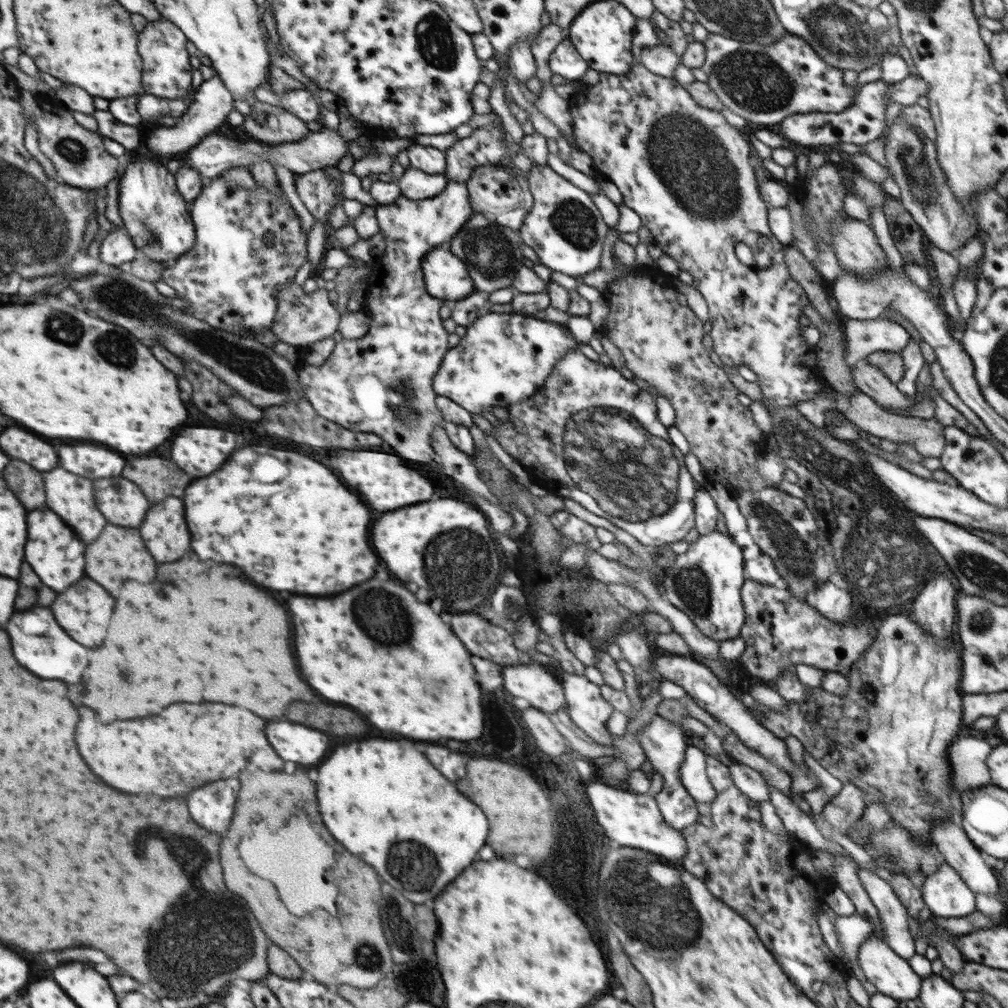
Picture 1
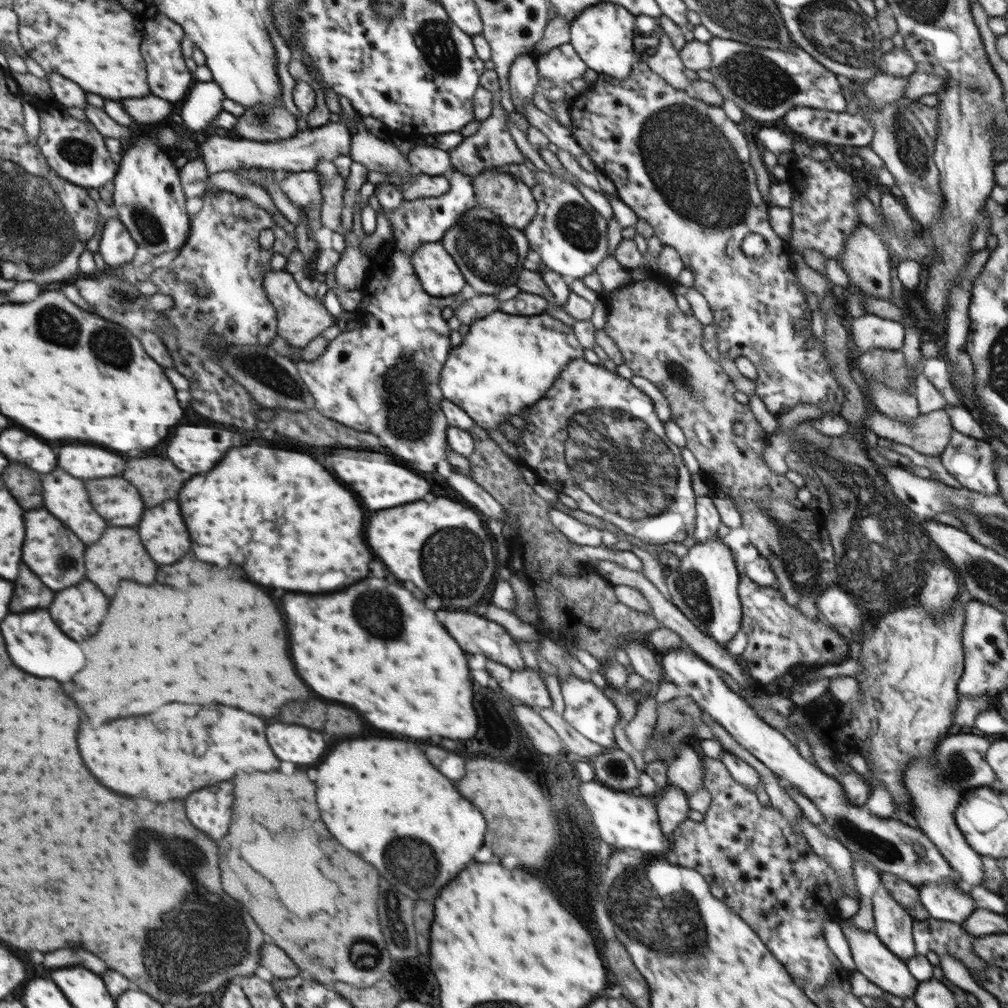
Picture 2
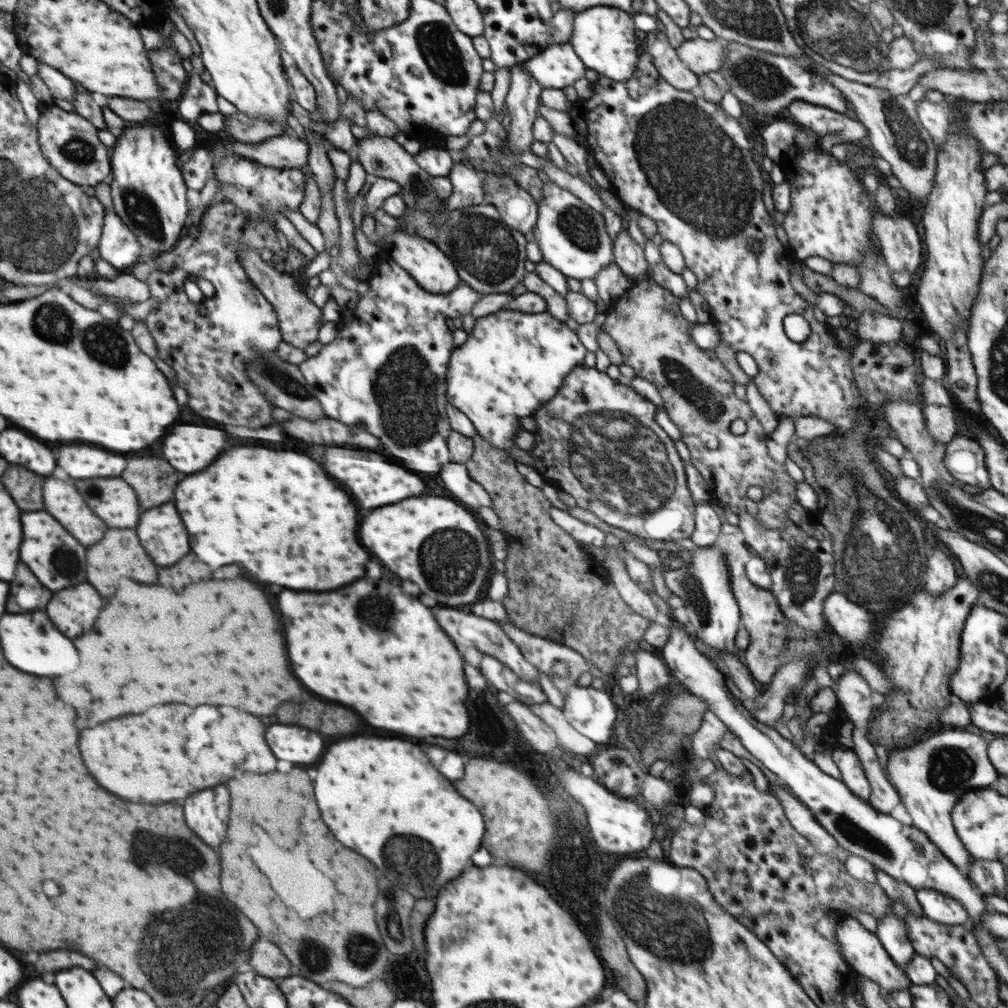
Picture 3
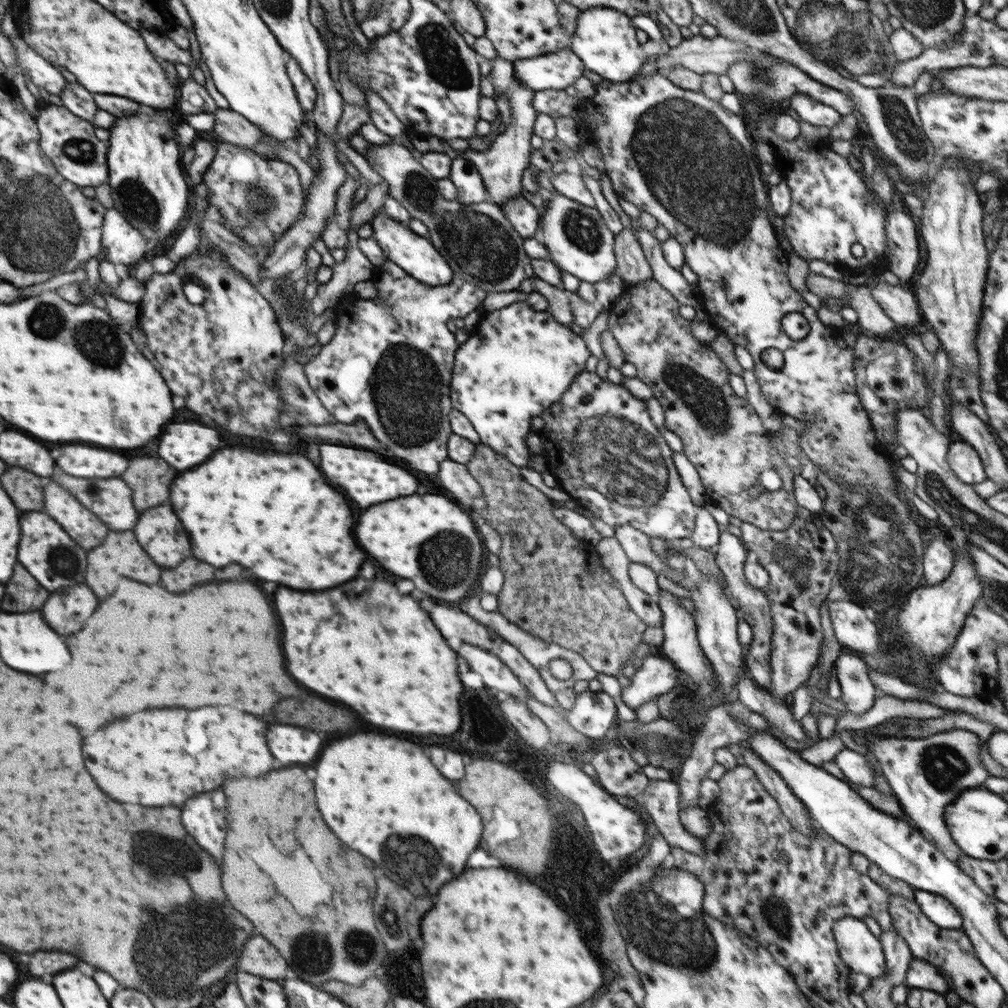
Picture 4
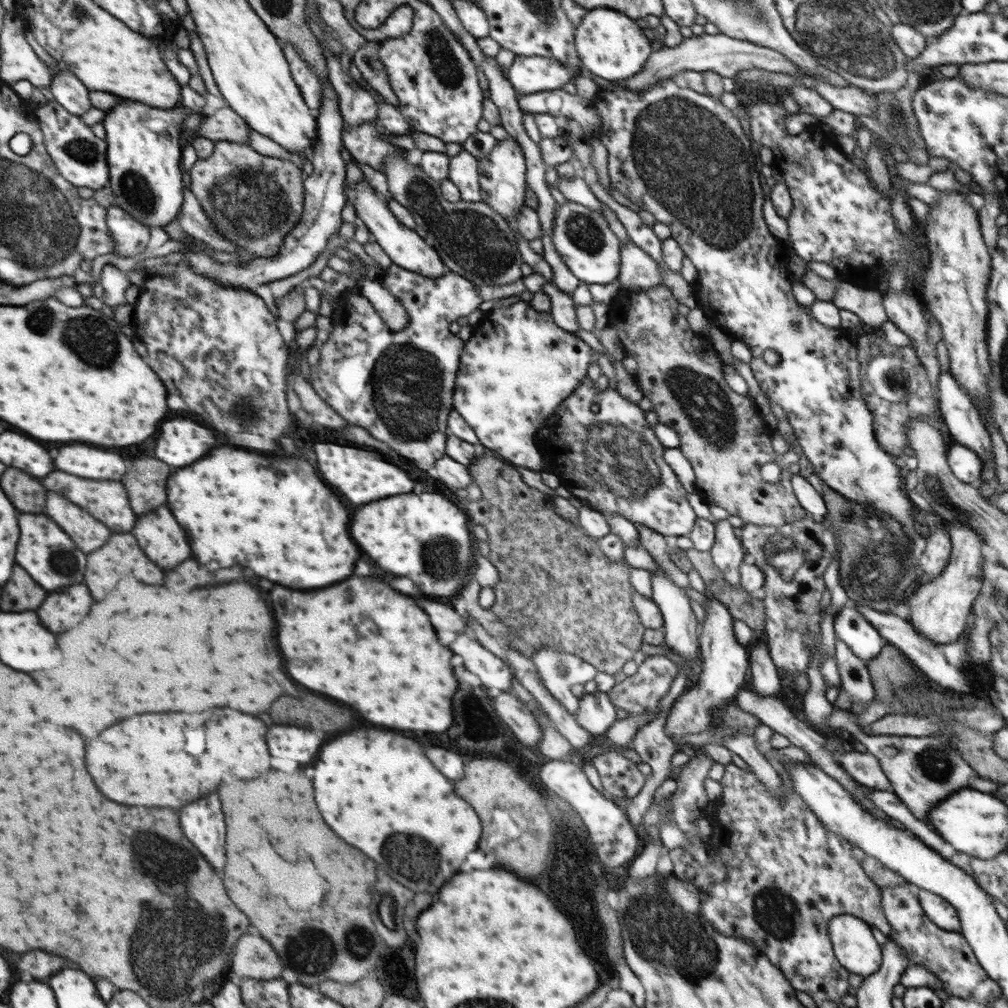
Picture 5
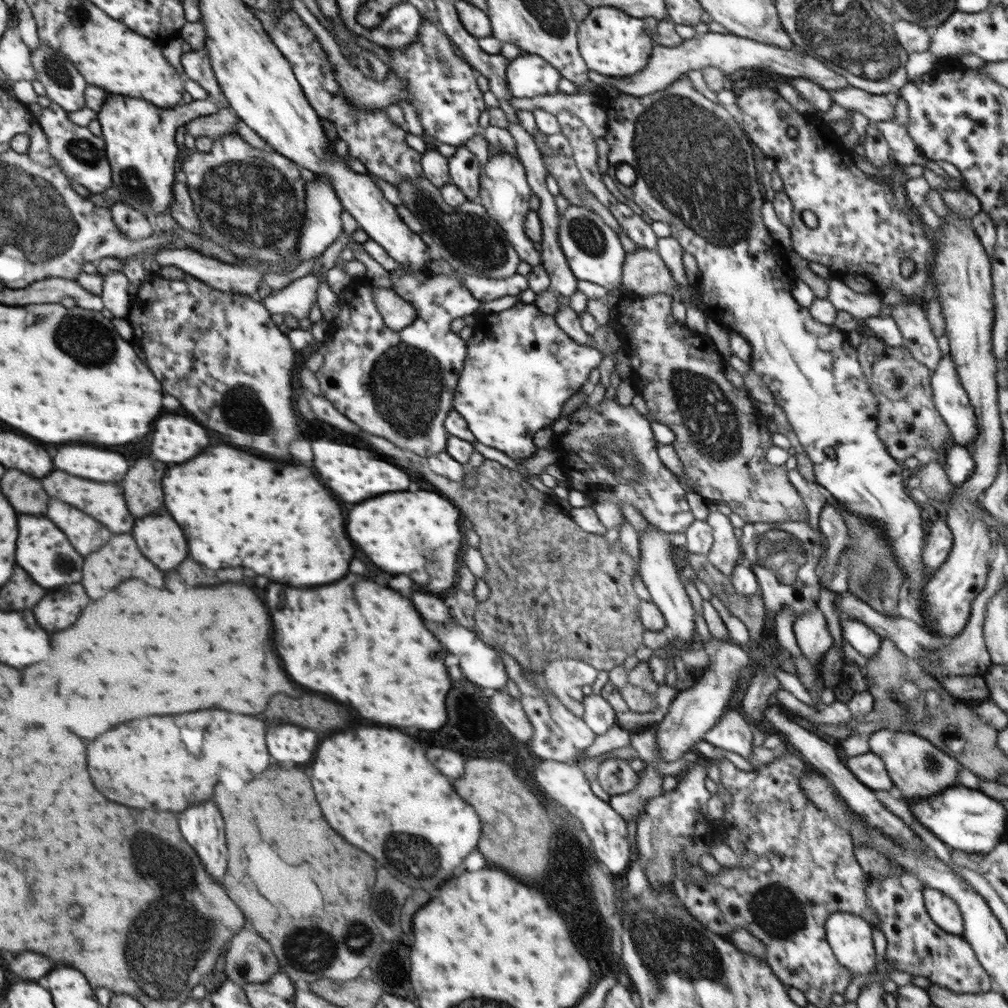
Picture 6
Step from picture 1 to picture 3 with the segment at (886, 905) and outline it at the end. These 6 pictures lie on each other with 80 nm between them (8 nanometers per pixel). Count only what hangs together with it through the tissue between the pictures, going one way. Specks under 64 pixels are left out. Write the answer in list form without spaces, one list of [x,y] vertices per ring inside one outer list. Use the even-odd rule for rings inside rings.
[[[888,908],[886,914],[877,918],[875,935],[901,969],[905,968],[916,953],[912,941],[909,939],[904,917],[894,914],[891,908]]]

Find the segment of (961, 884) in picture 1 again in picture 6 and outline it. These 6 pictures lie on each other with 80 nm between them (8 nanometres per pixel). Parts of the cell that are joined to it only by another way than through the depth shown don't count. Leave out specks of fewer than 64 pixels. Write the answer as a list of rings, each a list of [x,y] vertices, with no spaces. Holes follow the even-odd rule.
[[[924,888],[923,900],[929,917],[950,934],[962,935],[964,932],[960,908],[949,896],[939,890]]]

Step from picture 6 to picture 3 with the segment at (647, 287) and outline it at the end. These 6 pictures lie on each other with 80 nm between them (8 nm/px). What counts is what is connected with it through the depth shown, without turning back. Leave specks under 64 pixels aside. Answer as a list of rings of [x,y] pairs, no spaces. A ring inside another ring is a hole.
[[[623,229],[613,242],[613,262],[621,268],[625,276],[634,280],[641,275],[649,275],[644,250]]]

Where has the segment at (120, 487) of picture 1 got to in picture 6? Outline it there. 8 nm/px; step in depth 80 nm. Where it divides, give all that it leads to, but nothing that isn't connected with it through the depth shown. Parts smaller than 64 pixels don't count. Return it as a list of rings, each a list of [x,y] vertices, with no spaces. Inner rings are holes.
[[[58,470],[50,474],[50,478],[44,478],[42,486],[48,496],[62,498],[62,502],[70,502],[70,506],[78,506],[78,510],[86,510],[86,514],[94,514],[94,518],[98,518],[98,522],[102,522],[104,526],[110,526],[110,532],[114,534],[130,532],[134,526],[134,518],[126,508],[124,492],[116,484],[100,484],[100,482],[90,482],[86,478],[80,480],[78,476],[70,476]]]

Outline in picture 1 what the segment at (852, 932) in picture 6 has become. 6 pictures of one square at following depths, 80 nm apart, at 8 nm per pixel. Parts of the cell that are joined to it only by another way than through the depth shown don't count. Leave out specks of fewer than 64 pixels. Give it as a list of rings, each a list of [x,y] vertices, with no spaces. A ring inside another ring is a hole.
[[[870,935],[860,947],[858,962],[868,982],[874,984],[878,992],[897,1001],[919,998],[923,978],[884,939]]]

